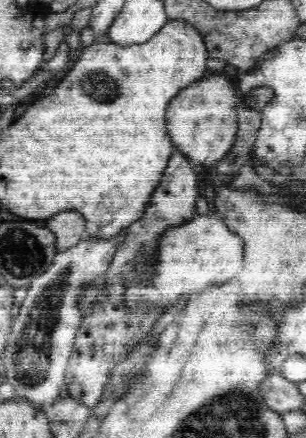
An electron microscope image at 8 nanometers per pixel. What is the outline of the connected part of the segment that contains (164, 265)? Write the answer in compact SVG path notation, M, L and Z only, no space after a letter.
M196 214L188 223L180 228L174 228L162 240L162 254L160 254L159 272L155 281L146 286L130 286L128 303L142 305L148 301L150 305L175 305L176 296L191 296L190 292L200 292L208 286L220 286L232 280L242 268L244 254L244 240L228 230L222 218L214 214Z

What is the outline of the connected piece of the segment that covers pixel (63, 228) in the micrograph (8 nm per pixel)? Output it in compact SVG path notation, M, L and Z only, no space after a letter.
M58 212L46 219L46 226L56 234L58 251L67 250L82 242L82 234L88 232L86 217L81 212Z

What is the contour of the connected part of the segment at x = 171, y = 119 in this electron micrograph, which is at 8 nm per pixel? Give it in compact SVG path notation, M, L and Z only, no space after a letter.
M221 73L209 74L198 84L184 88L166 110L168 136L186 158L194 163L210 168L216 167L230 154L237 141L238 109L241 95L233 84Z

